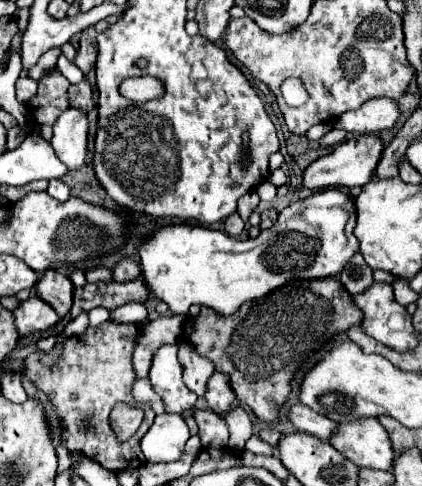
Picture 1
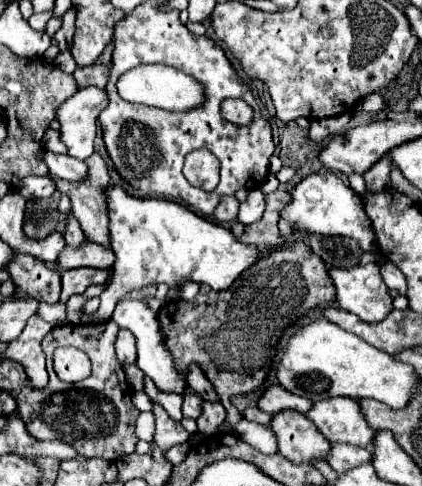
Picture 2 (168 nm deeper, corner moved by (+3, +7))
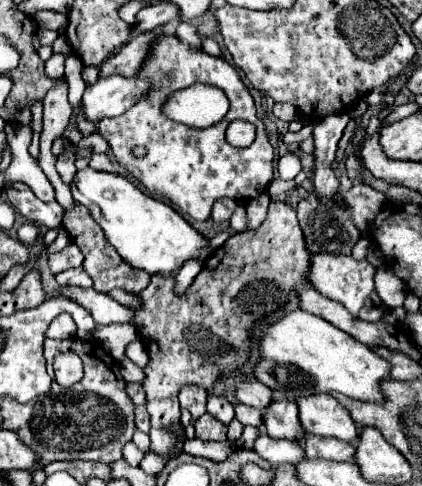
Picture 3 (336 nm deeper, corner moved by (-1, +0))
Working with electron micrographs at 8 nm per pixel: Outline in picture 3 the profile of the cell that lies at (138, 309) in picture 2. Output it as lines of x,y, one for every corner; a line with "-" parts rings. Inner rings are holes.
68,286
62,290
70,300
76,300
78,304
86,306
98,326
108,326
108,324
134,324
136,312
132,308
126,308
112,300
108,294
96,292
94,288
76,288

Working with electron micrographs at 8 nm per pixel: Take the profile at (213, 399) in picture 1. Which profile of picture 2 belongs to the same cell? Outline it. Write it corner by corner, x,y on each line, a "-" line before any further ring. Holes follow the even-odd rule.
206,401
206,403
202,405
202,415
196,419
198,431
204,433
206,437
218,433
220,423
224,423
224,417
226,417
226,409
222,407
220,401
216,401
216,403

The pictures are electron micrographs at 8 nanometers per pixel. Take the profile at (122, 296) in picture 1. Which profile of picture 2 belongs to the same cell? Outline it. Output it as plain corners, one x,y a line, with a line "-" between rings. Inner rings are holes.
80,267
80,269
68,269
62,273
62,301
68,301
70,295
80,295
86,291
90,283
104,283
108,279
106,269
92,269
92,267

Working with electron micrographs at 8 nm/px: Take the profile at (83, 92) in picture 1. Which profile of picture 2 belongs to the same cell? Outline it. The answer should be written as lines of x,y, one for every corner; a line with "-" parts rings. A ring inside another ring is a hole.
88,65
88,67
78,67
74,71
74,77
78,81
78,87
84,85
96,85
96,87
106,87
108,77
110,77
110,65

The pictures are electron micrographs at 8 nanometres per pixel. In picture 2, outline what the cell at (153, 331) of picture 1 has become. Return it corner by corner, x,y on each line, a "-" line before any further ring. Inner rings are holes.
120,329
118,337
116,337
116,353
118,353
118,361
122,365
136,361
136,339
124,329

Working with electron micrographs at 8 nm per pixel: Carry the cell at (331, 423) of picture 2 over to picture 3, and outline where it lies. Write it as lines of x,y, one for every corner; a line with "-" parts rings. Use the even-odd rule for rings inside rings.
330,394
298,398
300,422
306,432
326,438
338,438
348,444
360,442
360,430
348,416
348,410

